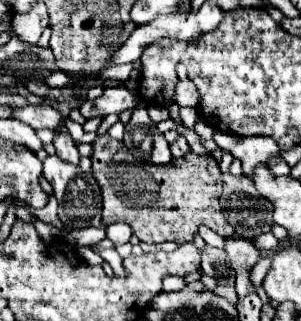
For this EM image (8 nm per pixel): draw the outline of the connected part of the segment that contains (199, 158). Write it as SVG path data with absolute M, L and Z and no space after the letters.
M100 135L92 143L92 173L96 181L102 187L102 199L104 199L104 223L128 223L134 229L134 235L142 243L162 243L162 241L174 241L178 245L188 243L194 239L194 233L198 233L200 225L206 225L214 229L218 235L228 237L234 235L234 229L222 215L220 207L220 193L222 193L222 179L220 179L220 167L212 155L196 155L188 151L182 157L174 157L168 167L142 167L126 145L118 139L112 139L110 135Z

